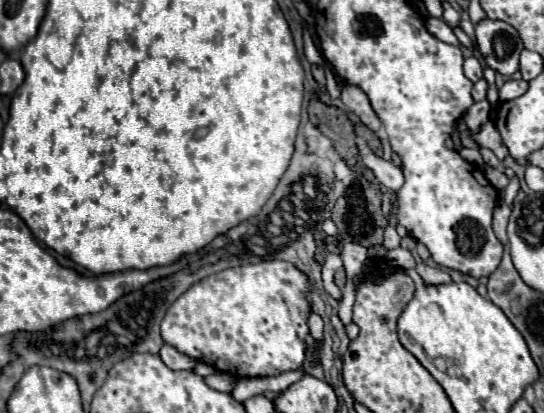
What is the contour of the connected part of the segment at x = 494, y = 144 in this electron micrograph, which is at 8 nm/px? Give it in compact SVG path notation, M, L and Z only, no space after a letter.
M486 122L482 126L482 132L480 132L480 136L476 136L476 140L478 140L480 146L490 148L498 156L498 160L504 160L508 156L508 148L502 144L500 132L496 130L496 126L492 122Z

